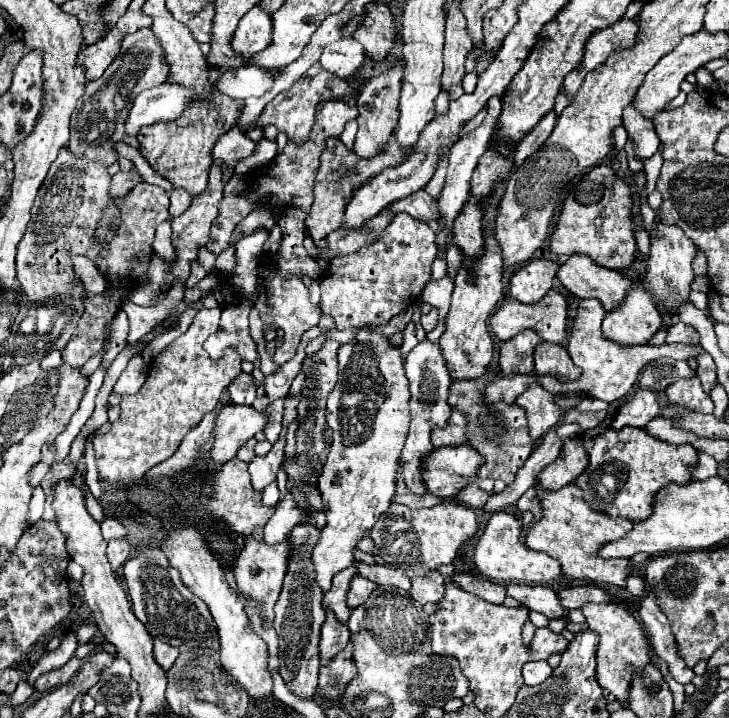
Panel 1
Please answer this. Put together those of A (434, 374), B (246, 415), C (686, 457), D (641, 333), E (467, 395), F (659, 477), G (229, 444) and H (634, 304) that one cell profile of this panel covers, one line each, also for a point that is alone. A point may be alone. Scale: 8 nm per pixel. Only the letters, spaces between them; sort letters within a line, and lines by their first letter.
A
B G
C F
D H
E

